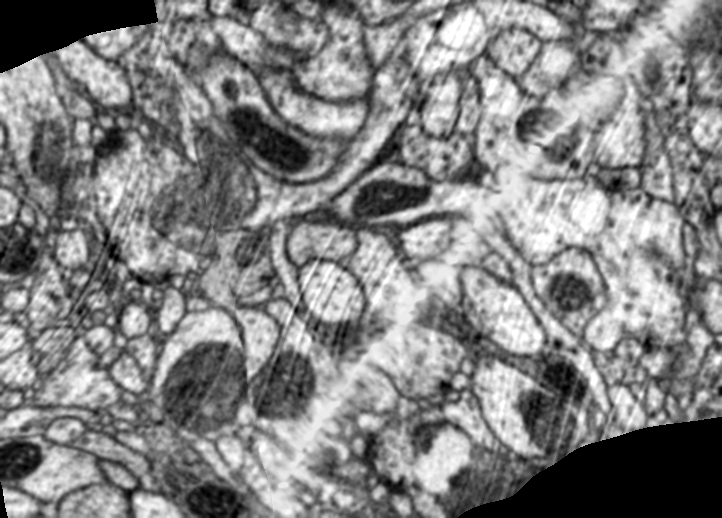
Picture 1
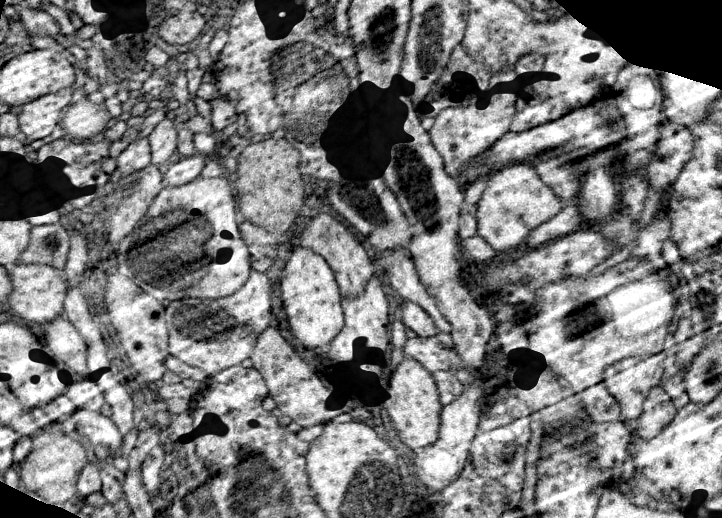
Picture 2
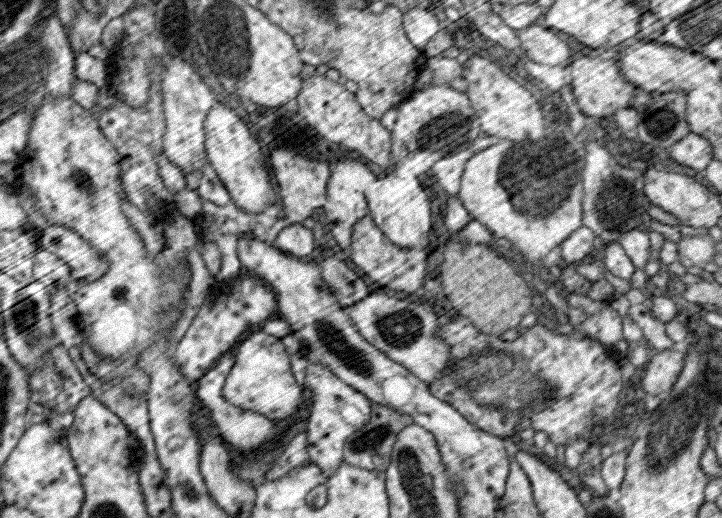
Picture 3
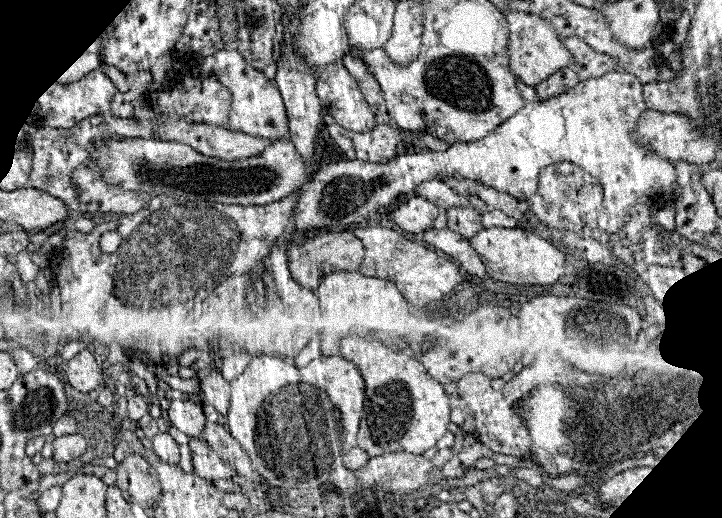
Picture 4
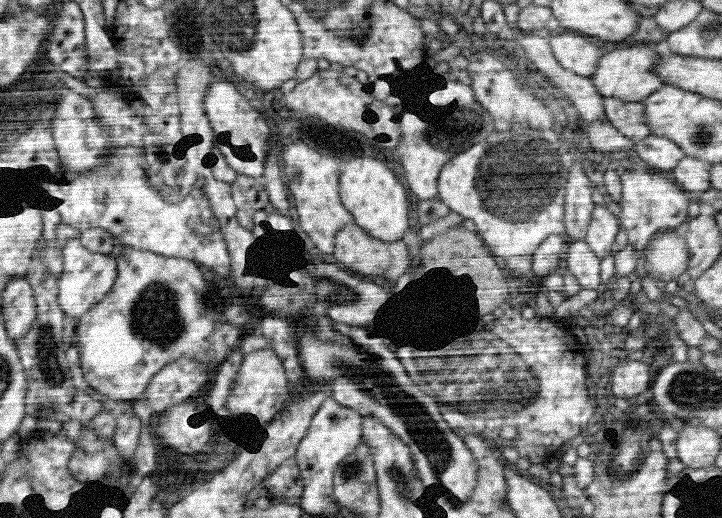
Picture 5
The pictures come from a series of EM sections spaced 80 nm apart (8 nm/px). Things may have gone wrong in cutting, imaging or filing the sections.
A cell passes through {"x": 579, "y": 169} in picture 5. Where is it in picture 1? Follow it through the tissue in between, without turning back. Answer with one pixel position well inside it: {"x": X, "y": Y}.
{"x": 142, "y": 346}

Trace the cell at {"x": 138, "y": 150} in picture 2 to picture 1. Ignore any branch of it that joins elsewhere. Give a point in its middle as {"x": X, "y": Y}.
{"x": 122, "y": 369}

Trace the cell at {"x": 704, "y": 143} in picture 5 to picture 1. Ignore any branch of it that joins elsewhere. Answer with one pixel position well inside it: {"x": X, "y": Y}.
{"x": 47, "y": 470}

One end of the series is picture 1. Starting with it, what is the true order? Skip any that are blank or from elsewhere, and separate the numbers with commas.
1, 4, 5, 2, 3

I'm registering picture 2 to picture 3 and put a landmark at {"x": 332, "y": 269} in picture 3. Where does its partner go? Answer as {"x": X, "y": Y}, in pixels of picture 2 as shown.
{"x": 395, "y": 278}

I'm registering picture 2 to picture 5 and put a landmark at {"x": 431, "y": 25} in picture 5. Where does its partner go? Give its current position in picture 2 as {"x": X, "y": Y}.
{"x": 183, "y": 423}

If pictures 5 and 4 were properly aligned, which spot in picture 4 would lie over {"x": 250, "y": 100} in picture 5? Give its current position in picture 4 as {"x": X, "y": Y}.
{"x": 524, "y": 285}

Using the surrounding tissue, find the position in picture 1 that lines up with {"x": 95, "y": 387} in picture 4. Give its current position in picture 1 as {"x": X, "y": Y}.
{"x": 75, "y": 266}

